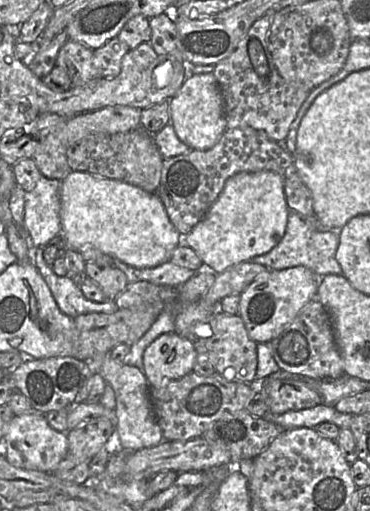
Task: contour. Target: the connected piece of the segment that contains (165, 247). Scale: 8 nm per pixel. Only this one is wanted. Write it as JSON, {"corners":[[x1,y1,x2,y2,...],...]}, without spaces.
{"corners":[[72,171,66,178,61,181,60,189,60,220,61,220,61,238,64,242,65,249,78,250,85,244,91,244,95,248,99,249,103,253,121,260,122,262,136,267,136,268,151,268,170,261,174,249,181,245,181,234,171,223,168,214,165,210,163,203,156,193,150,193,142,188,135,186,133,184,123,182,117,179,109,179,101,175,94,175,83,171]]}

